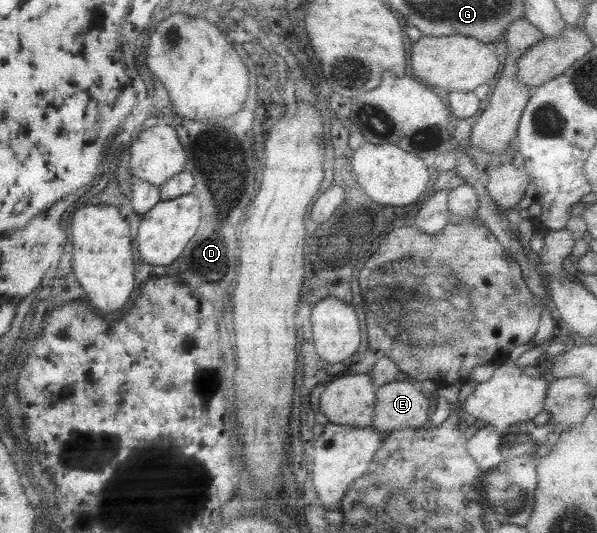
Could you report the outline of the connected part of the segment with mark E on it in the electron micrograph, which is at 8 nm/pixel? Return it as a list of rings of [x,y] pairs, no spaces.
[[[413,380],[392,381],[376,387],[370,427],[385,434],[399,425],[427,426],[429,397],[419,391]]]

